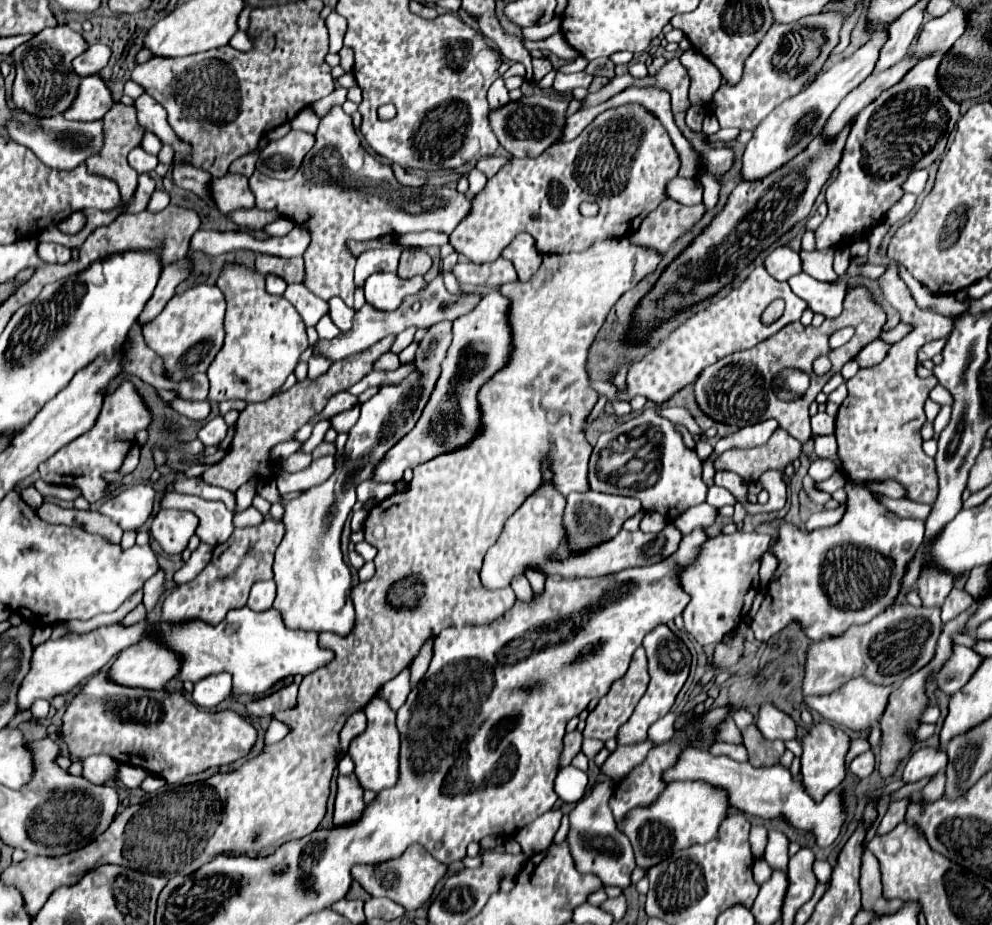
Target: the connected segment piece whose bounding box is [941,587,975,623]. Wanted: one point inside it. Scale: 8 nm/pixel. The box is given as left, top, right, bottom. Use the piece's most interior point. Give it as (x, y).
(959, 600)

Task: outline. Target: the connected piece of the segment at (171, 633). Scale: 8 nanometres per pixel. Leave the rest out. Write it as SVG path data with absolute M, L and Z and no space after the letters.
M243 607L227 613L227 617L215 627L203 621L189 621L175 627L157 625L155 633L161 635L161 639L167 639L167 643L183 655L183 667L179 673L183 681L189 679L197 683L203 677L227 671L233 675L235 697L263 697L275 683L295 675L305 677L333 659L331 649L319 647L319 631L293 631L285 627L277 609L255 613L249 607Z

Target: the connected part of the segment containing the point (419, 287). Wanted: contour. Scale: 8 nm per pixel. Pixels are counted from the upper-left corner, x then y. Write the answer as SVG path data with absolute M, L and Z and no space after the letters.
M375 273L365 283L365 299L377 311L395 311L407 295L415 295L427 287L423 277L399 279L395 273Z

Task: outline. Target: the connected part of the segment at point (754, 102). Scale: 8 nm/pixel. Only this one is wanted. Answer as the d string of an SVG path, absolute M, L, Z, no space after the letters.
M827 11L827 13L819 13L819 15L811 15L811 17L805 17L801 19L799 23L823 23L823 37L825 37L825 43L823 43L823 49L819 51L819 55L815 57L815 61L811 65L807 65L803 69L801 75L795 75L793 79L789 77L789 73L783 73L783 71L775 71L773 67L773 55L779 51L781 47L781 39L783 35L791 33L793 29L797 29L797 23L791 23L791 25L773 25L767 35L763 37L763 41L757 45L755 53L751 53L747 59L745 59L745 65L743 65L743 75L741 75L741 81L737 85L727 85L723 83L719 87L719 91L715 93L713 97L713 107L715 107L715 117L719 119L719 125L721 127L737 127L737 129L755 129L779 103L783 103L785 99L789 99L791 95L797 95L803 87L803 83L823 67L823 63L827 61L831 49L839 43L839 31L841 31L841 15L837 11Z

